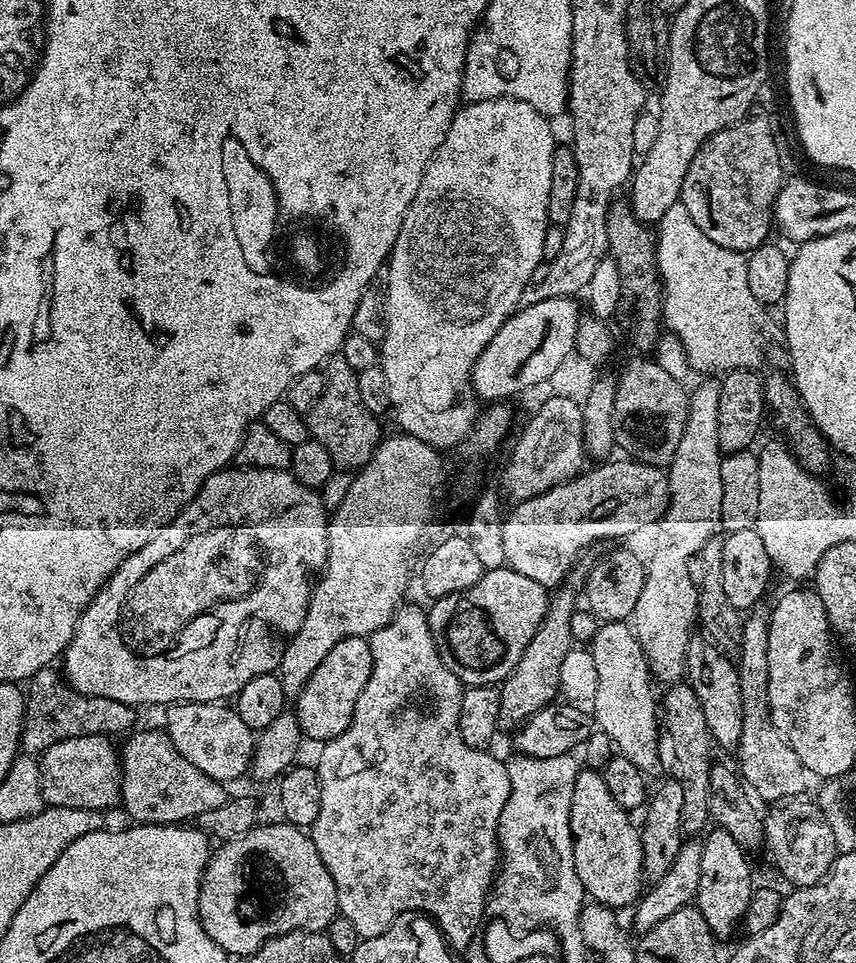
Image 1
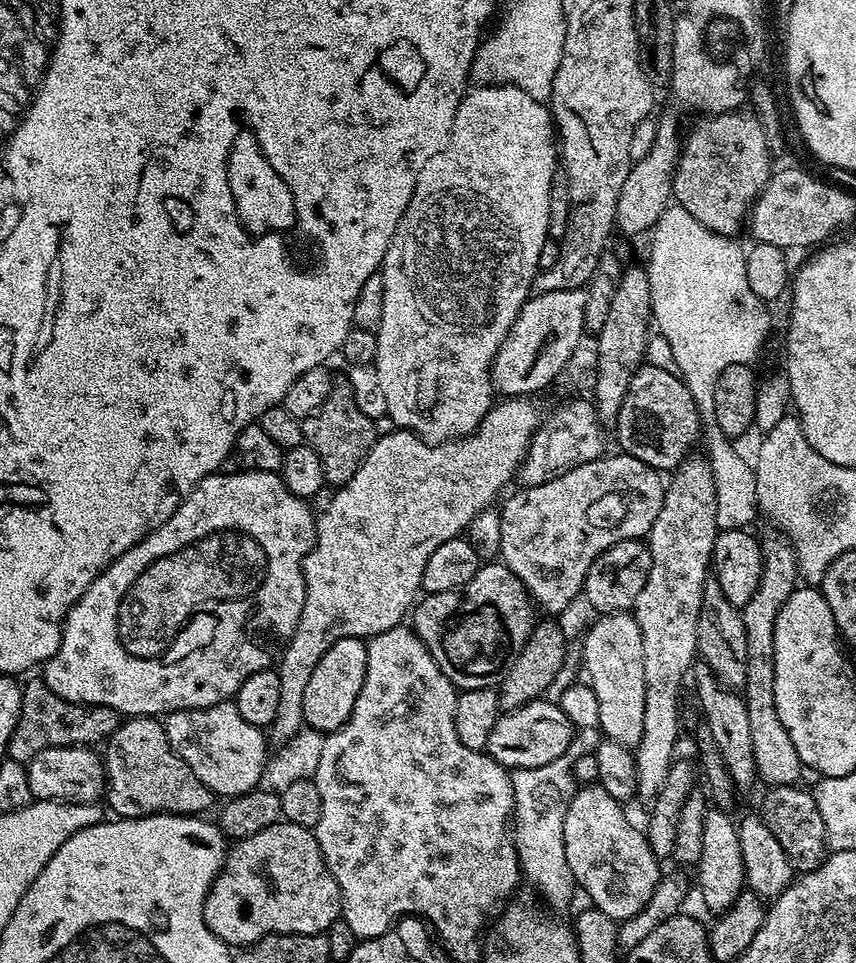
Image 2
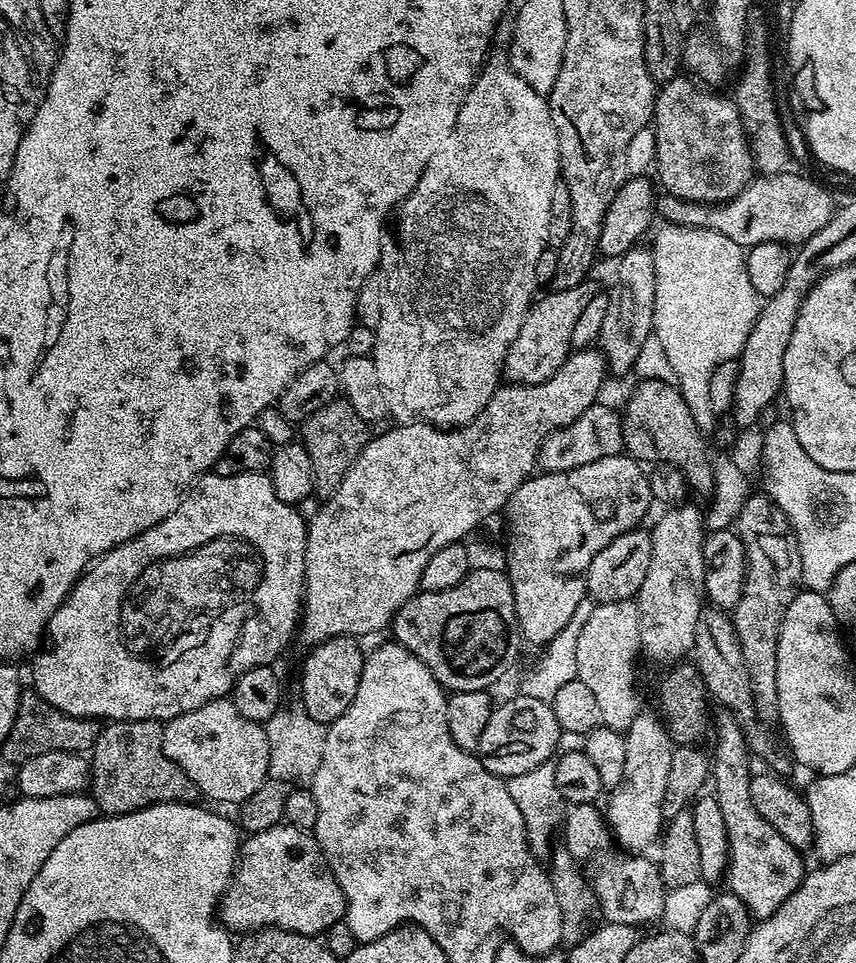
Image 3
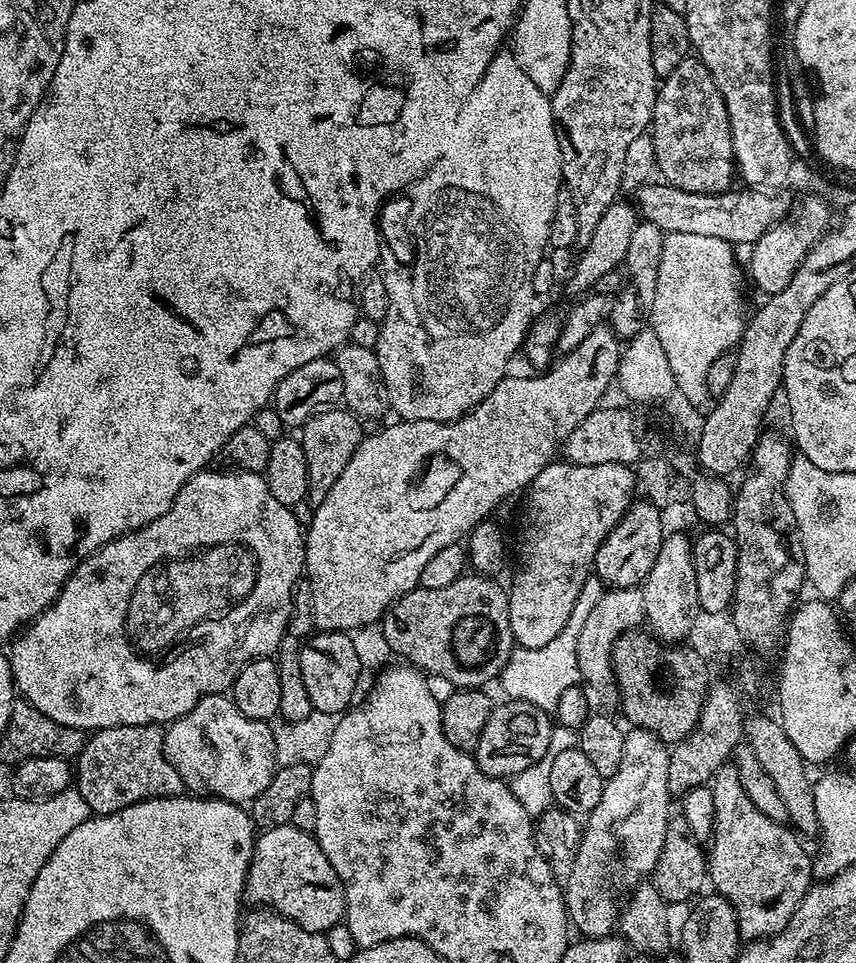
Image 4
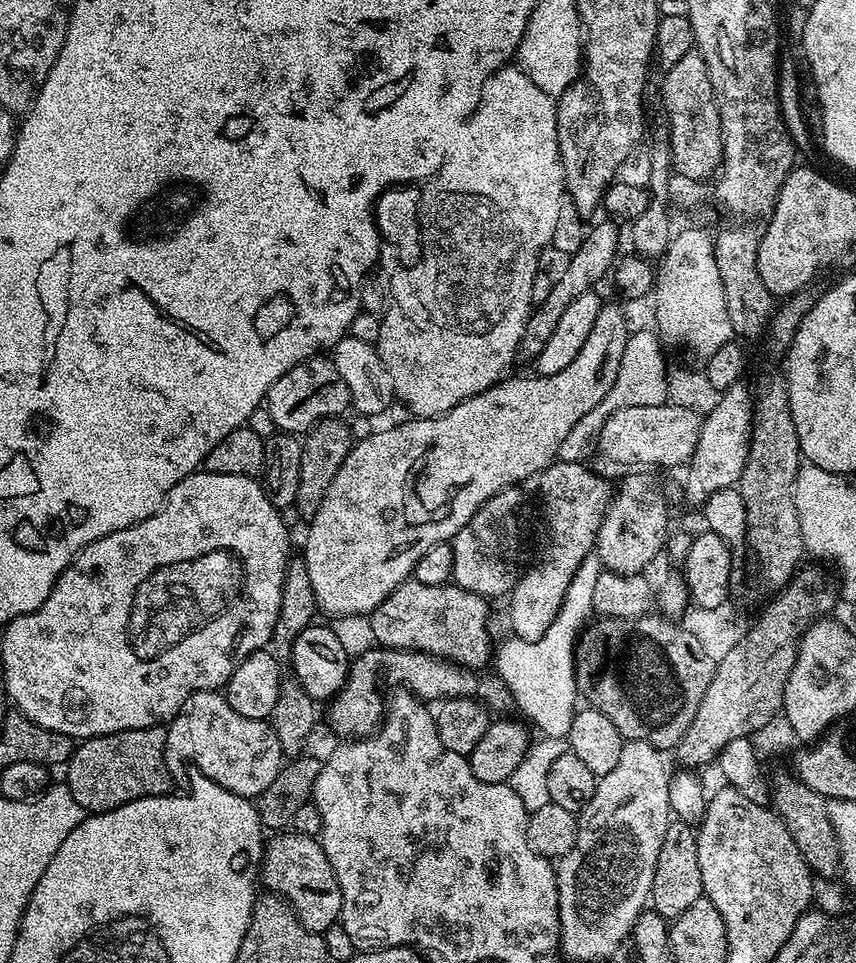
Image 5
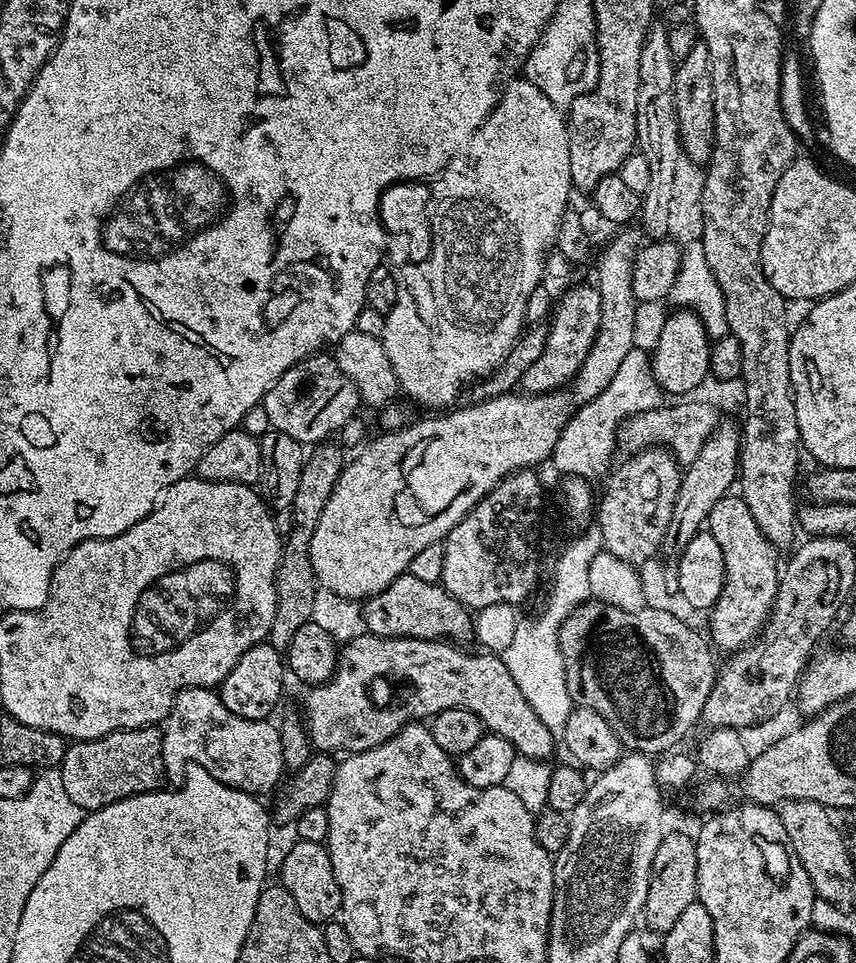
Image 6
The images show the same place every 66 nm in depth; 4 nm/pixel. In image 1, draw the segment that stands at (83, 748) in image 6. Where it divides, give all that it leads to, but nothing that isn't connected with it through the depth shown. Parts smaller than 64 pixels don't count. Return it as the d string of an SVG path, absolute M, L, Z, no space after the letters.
M148 728L145 732L139 732L139 730L133 731L131 735L127 737L128 740L119 749L120 754L120 804L124 812L129 816L129 821L138 824L184 824L185 822L195 821L198 814L207 814L209 810L218 810L218 806L222 806L230 798L229 793L224 793L225 785L219 780L210 778L210 774L202 774L202 770L198 770L198 766L194 766L194 762L186 762L186 758L182 758L182 754L178 754L178 750L174 746L174 742L168 737L167 731L160 730L155 732L154 729Z

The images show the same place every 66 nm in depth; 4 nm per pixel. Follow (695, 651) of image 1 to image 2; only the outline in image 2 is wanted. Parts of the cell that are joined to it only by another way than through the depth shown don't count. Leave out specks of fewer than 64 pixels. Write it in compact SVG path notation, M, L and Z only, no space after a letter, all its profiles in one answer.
M703 662L694 668L696 676L696 700L700 703L702 722L710 728L718 751L722 754L722 761L726 764L730 778L735 787L742 790L752 783L757 783L756 763L754 762L754 742L750 742L750 718L746 714L743 695L739 691L725 688L718 682L718 678L710 670L710 666Z

